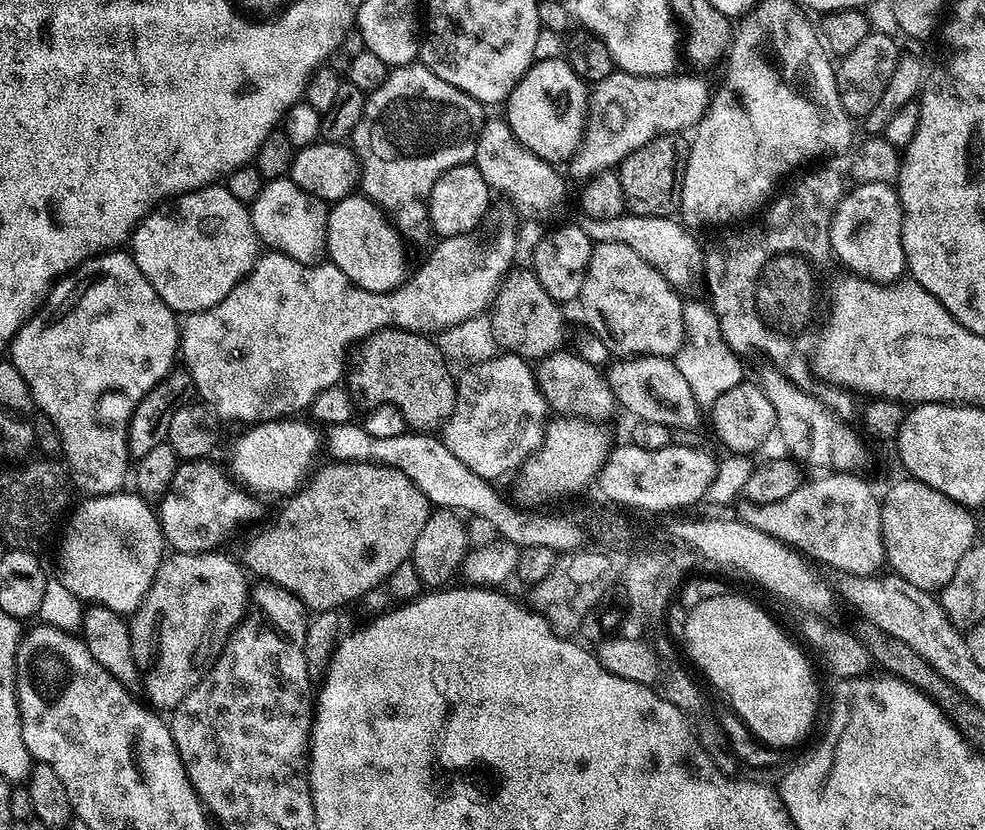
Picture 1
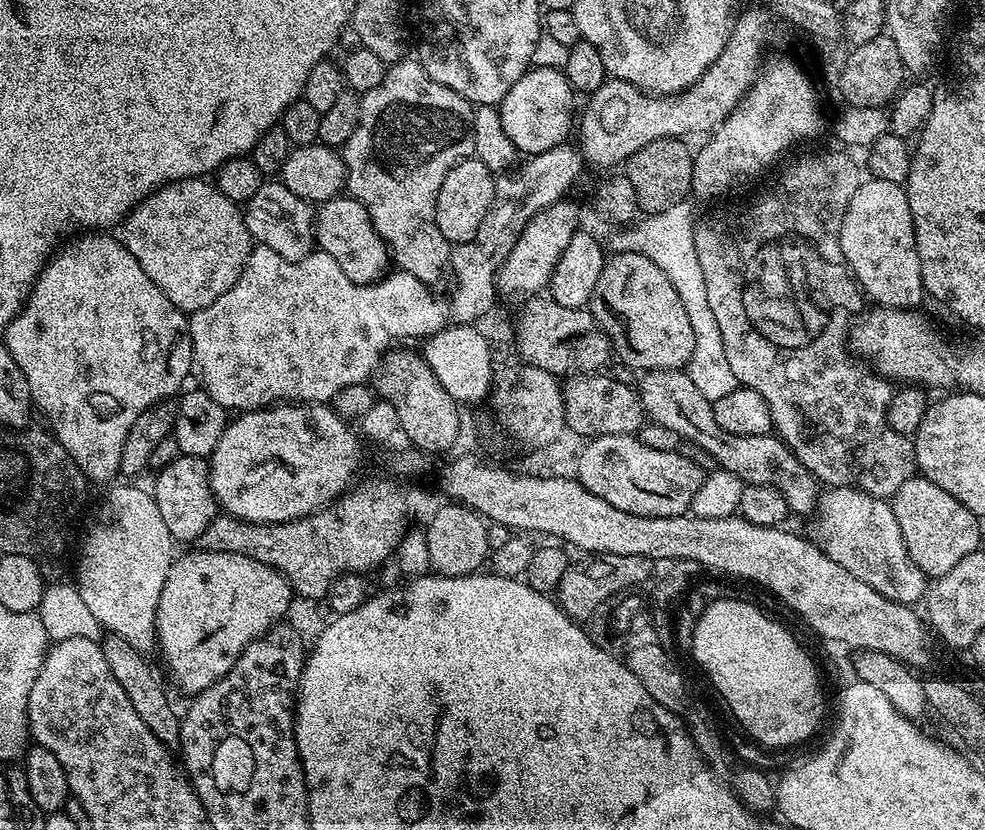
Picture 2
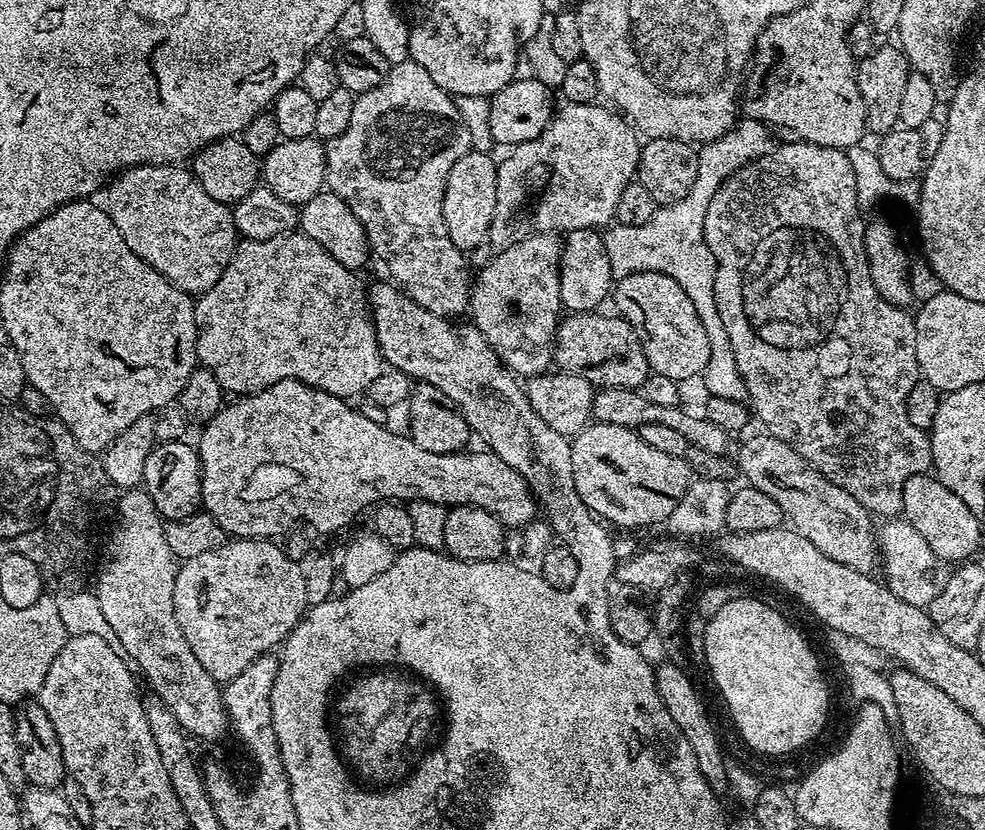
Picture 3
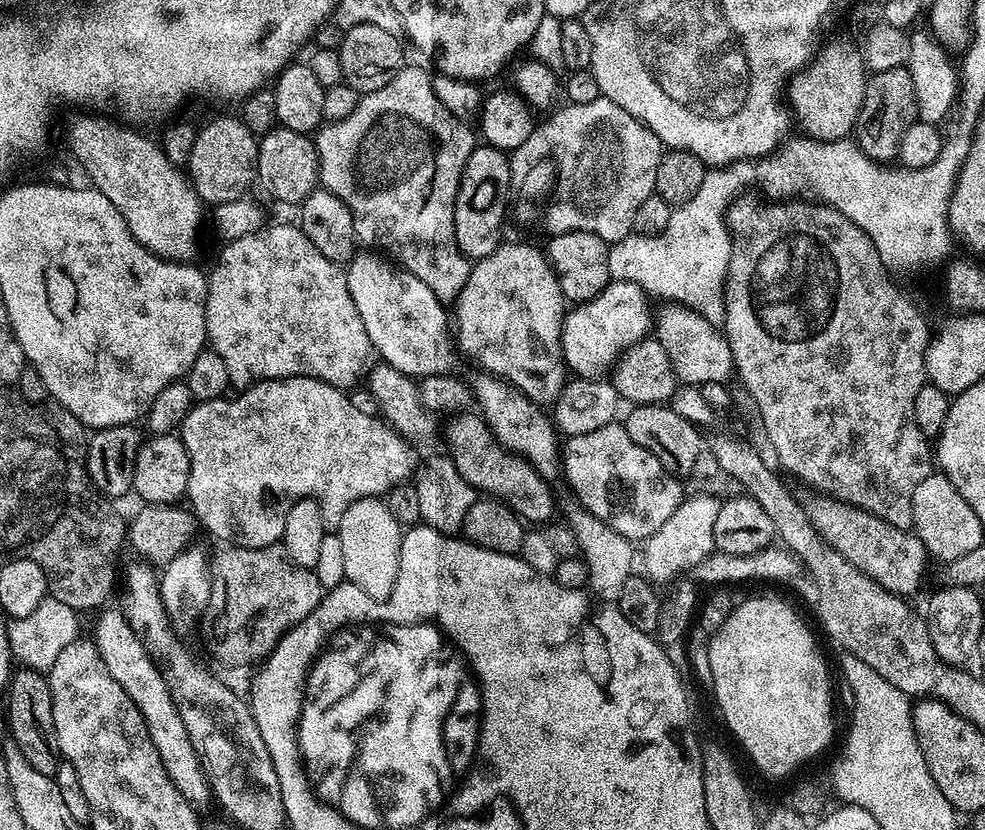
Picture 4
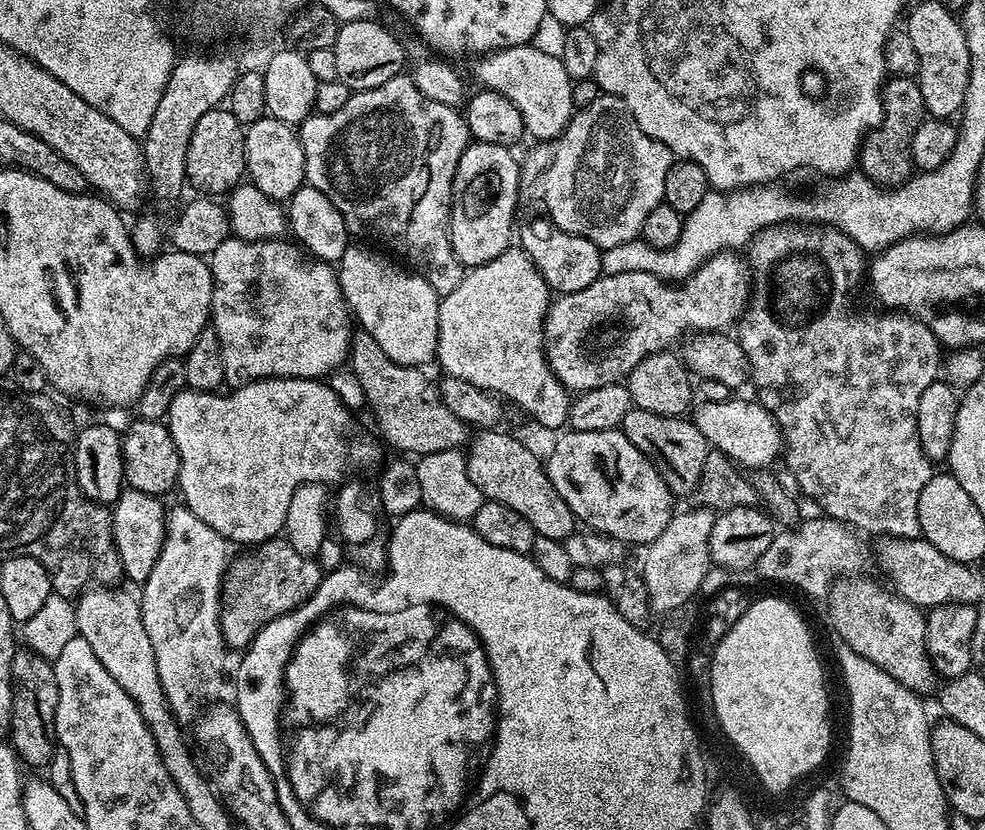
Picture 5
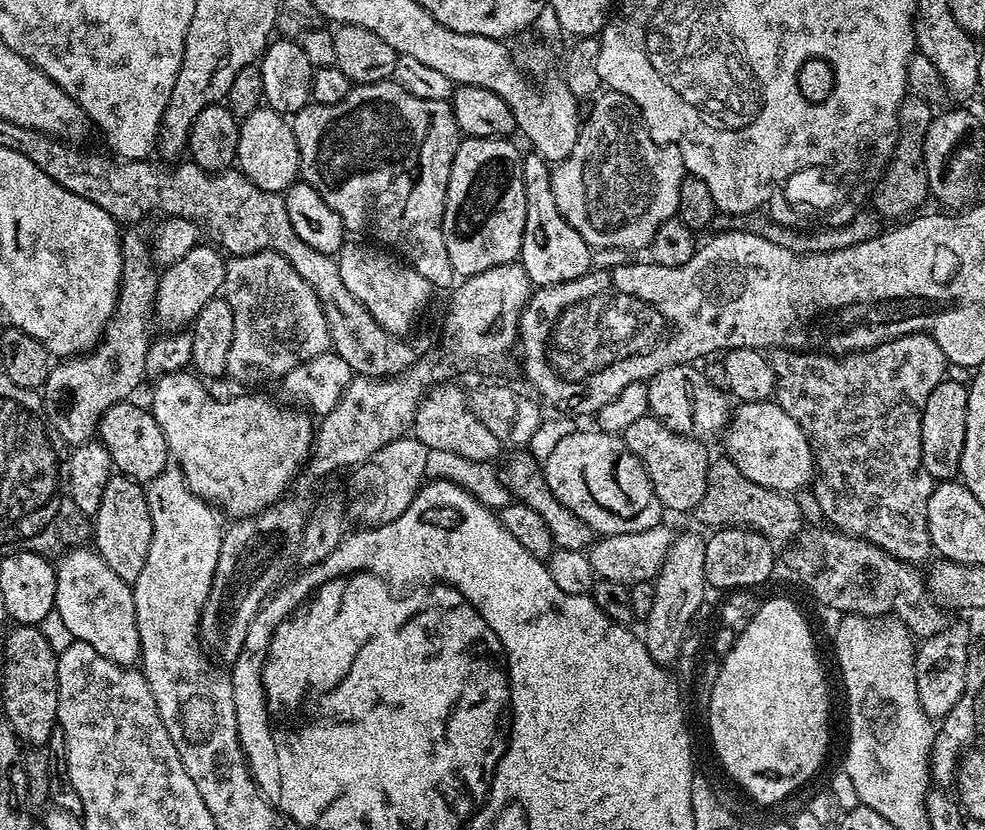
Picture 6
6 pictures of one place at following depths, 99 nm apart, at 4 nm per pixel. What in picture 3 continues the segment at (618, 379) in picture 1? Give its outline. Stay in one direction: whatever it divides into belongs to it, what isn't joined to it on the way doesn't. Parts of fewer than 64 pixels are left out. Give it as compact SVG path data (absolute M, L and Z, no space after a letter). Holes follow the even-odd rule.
M767 434L759 435L750 437L736 448L735 471L740 476L744 475L743 483L749 488L762 490L762 494L770 494L770 498L778 502L785 521L802 534L806 542L814 542L826 558L834 558L834 562L842 562L842 566L850 566L850 570L871 573L872 567L878 564L878 536L874 524L872 528L873 517L861 506L858 498L850 498L842 486L834 486L830 478L814 470L814 466L810 466L810 462L806 462L806 458L802 458L802 454L795 452L786 442Z

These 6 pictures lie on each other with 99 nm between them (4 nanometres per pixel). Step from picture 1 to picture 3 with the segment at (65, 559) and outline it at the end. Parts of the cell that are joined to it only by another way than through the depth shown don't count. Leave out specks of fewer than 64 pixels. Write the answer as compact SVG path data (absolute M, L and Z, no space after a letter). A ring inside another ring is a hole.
M128 490L123 493L124 496L120 500L120 505L116 508L116 525L112 528L112 533L108 536L108 541L104 544L104 557L100 560L100 569L96 572L96 587L94 593L98 600L99 606L102 608L103 614L106 616L106 621L109 622L110 627L118 636L122 646L124 647L124 656L138 669L140 667L139 675L145 676L148 679L148 684L153 693L162 700L174 712L174 716L178 718L184 732L189 737L197 736L200 740L220 740L224 735L229 735L230 725L228 723L228 711L224 708L224 693L221 685L214 679L210 678L210 674L206 674L206 670L202 666L202 662L198 662L198 658L194 658L194 654L190 650L190 642L186 642L186 634L182 634L182 626L178 626L178 618L174 618L174 578L176 577L176 570L178 561L172 555L170 546L166 546L166 536L164 534L165 521L162 519L160 512L154 506L154 502L148 497L147 492L143 490Z

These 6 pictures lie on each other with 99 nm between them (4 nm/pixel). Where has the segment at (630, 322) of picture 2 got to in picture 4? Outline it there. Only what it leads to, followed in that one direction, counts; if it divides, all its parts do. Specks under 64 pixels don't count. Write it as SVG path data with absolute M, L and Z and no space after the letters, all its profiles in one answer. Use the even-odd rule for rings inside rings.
M668 302L663 305L664 309L654 316L654 338L662 346L662 350L666 350L666 358L670 358L670 366L676 371L677 381L681 385L702 385L706 382L725 383L733 375L732 351L728 345L723 331L714 326L710 326L710 322L706 322L706 318L702 318L702 314L698 314L692 308L688 308L685 304L677 304Z

